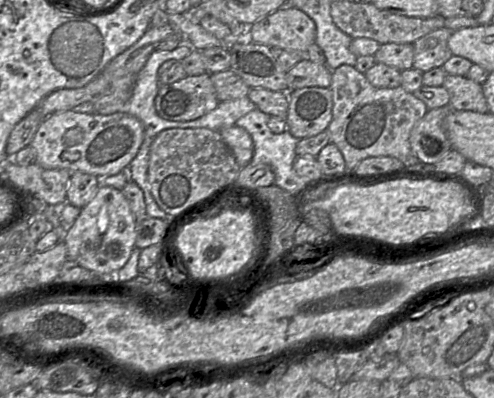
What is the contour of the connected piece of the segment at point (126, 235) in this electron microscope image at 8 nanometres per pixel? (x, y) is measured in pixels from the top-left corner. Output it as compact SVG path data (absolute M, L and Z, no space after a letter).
M111 186L99 188L96 196L81 209L69 231L65 245L68 259L95 273L120 270L129 260L136 241L136 220L121 190Z

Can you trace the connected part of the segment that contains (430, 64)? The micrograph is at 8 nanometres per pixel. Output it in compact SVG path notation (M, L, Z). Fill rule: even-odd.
M443 27L417 39L413 43L413 69L426 72L441 68L453 55L448 47L452 32Z

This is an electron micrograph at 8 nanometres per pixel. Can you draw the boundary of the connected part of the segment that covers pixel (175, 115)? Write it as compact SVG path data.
M204 73L161 85L155 99L155 108L163 119L190 121L214 110L219 103L211 74Z

